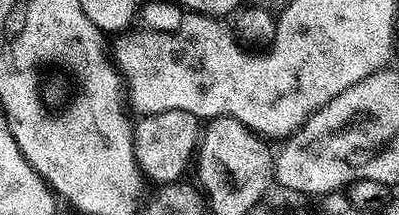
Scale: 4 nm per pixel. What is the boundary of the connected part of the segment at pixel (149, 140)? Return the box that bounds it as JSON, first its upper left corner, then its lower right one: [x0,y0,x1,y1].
[134,110,201,186]

